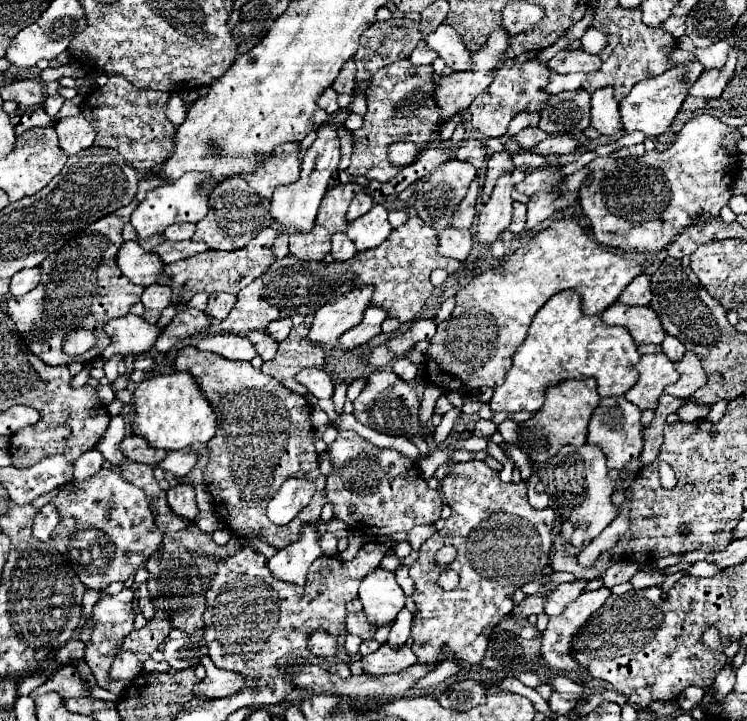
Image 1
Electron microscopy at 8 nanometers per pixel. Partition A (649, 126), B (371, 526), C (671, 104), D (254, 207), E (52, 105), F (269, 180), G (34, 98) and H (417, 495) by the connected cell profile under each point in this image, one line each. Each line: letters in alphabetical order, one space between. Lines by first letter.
A C
B H
D
E
F
G

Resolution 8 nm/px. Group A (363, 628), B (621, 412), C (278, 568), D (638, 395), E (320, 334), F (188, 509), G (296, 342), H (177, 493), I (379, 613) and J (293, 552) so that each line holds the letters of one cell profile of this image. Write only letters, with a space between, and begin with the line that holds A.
A
B
C J
D
E
F H
G
I

